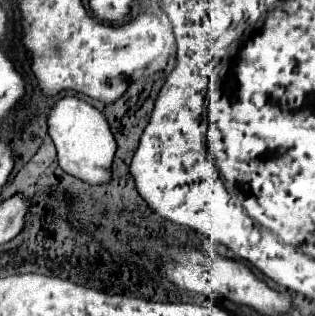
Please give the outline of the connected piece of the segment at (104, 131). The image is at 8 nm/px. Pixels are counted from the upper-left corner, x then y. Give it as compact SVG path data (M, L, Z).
M74 96L60 98L50 110L48 134L58 150L58 164L66 174L88 184L108 184L112 180L110 168L116 152L116 142L104 114L98 112L94 106Z

